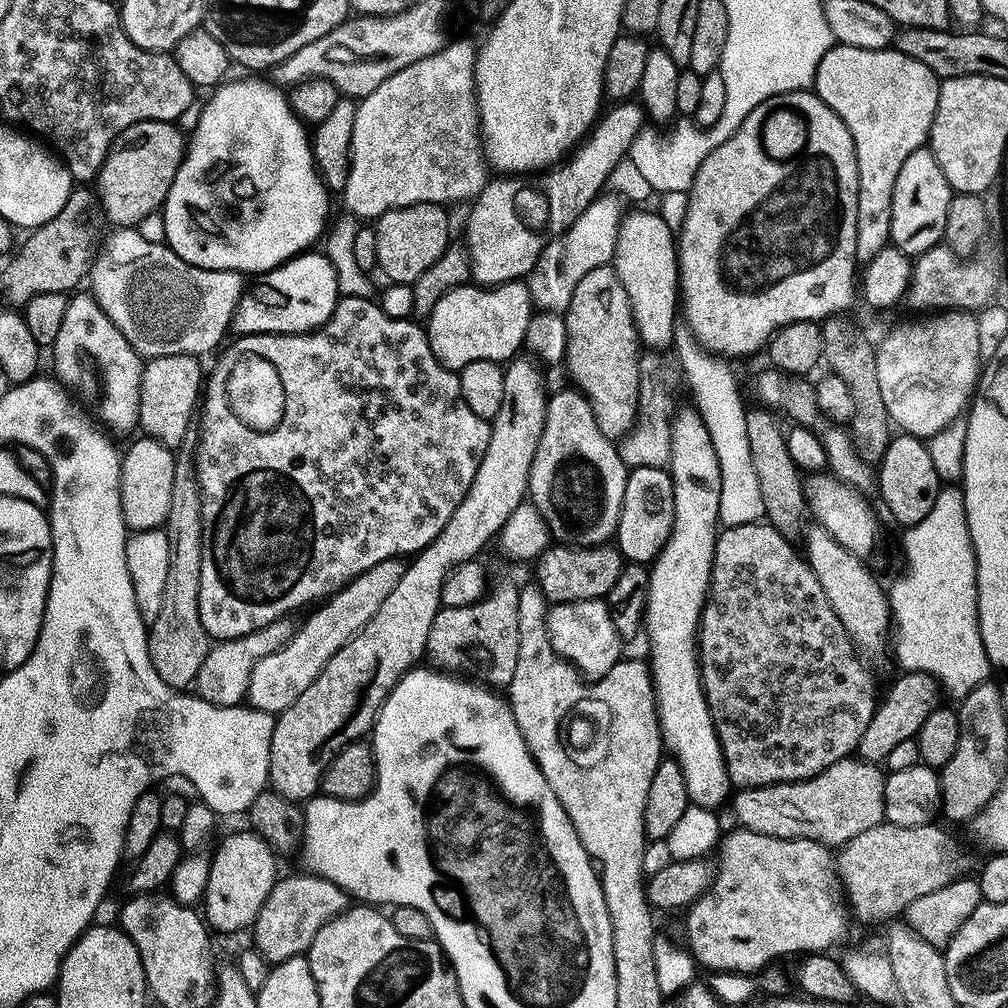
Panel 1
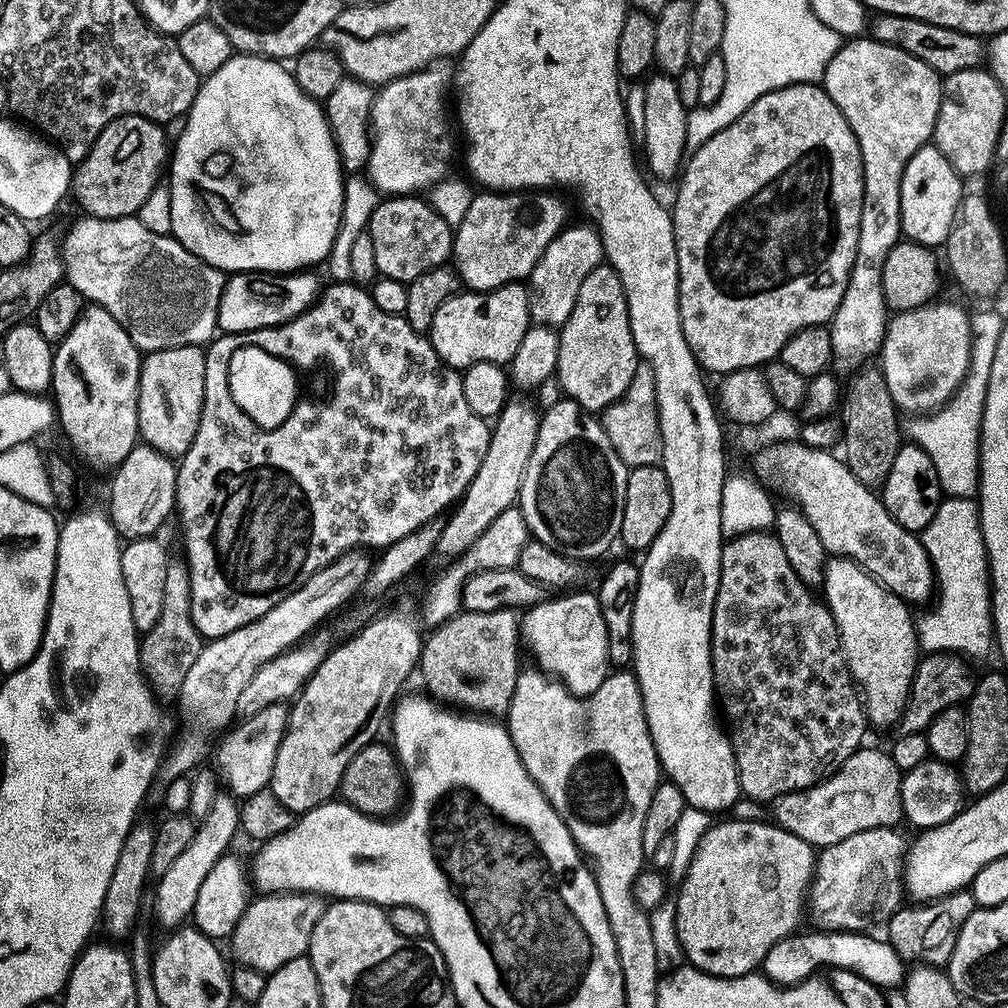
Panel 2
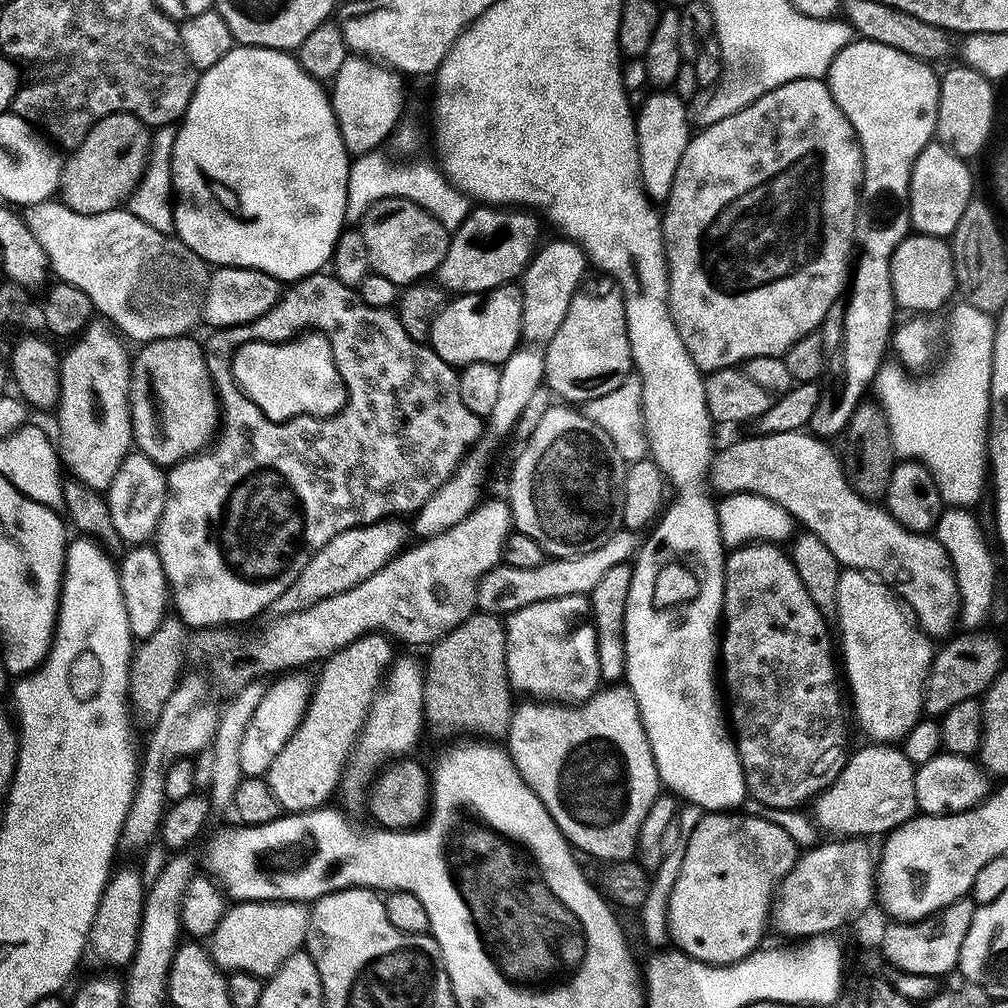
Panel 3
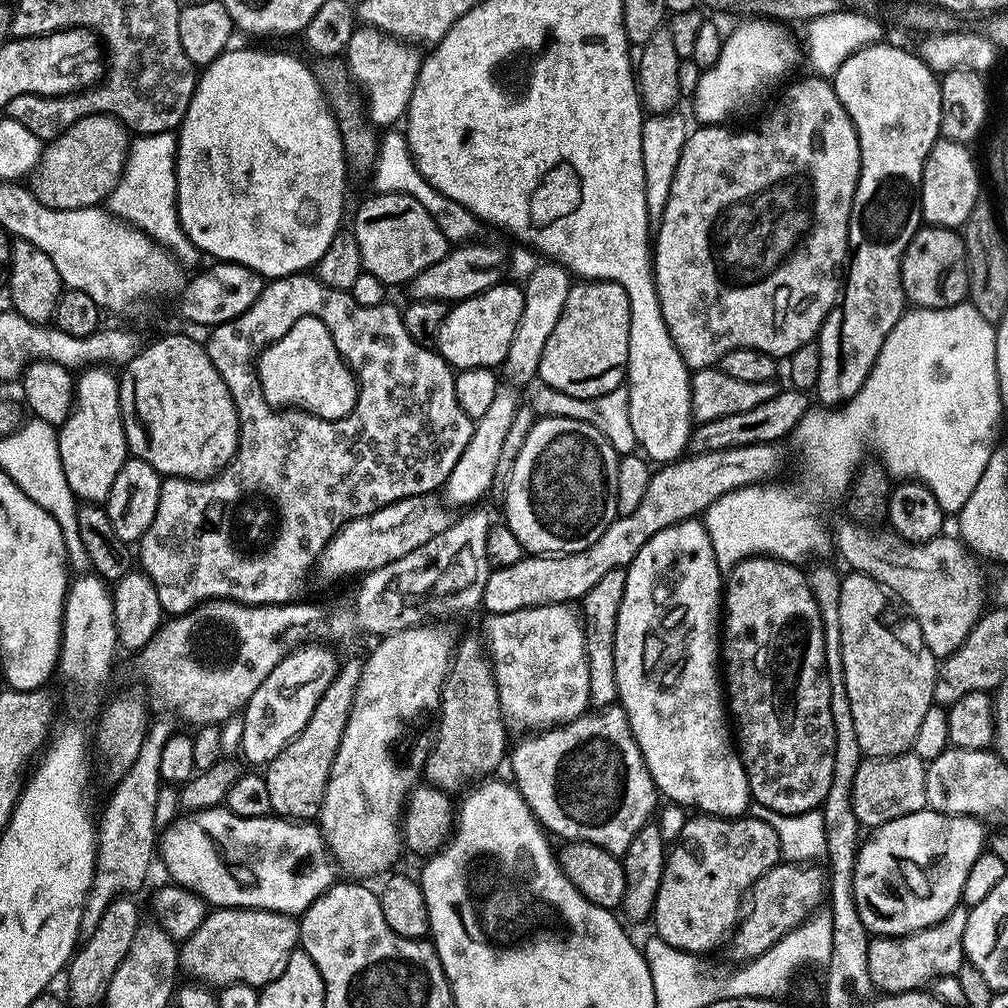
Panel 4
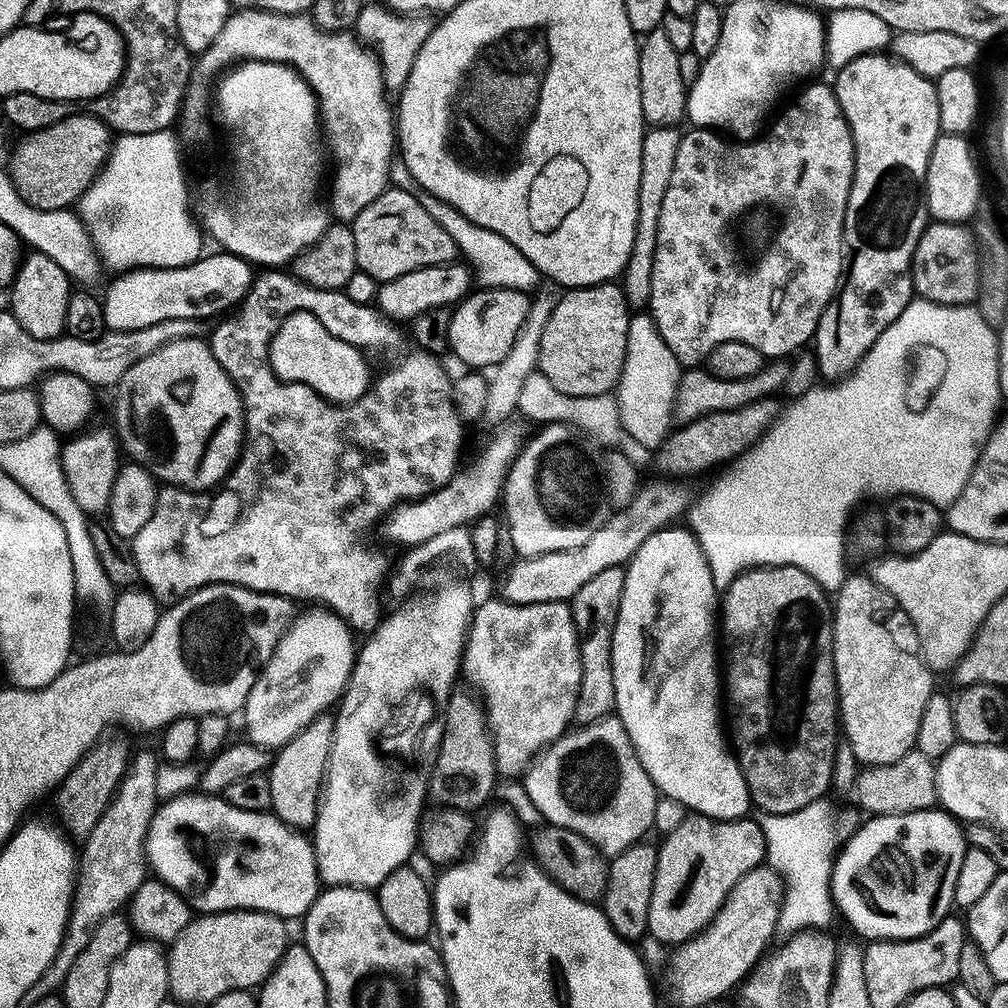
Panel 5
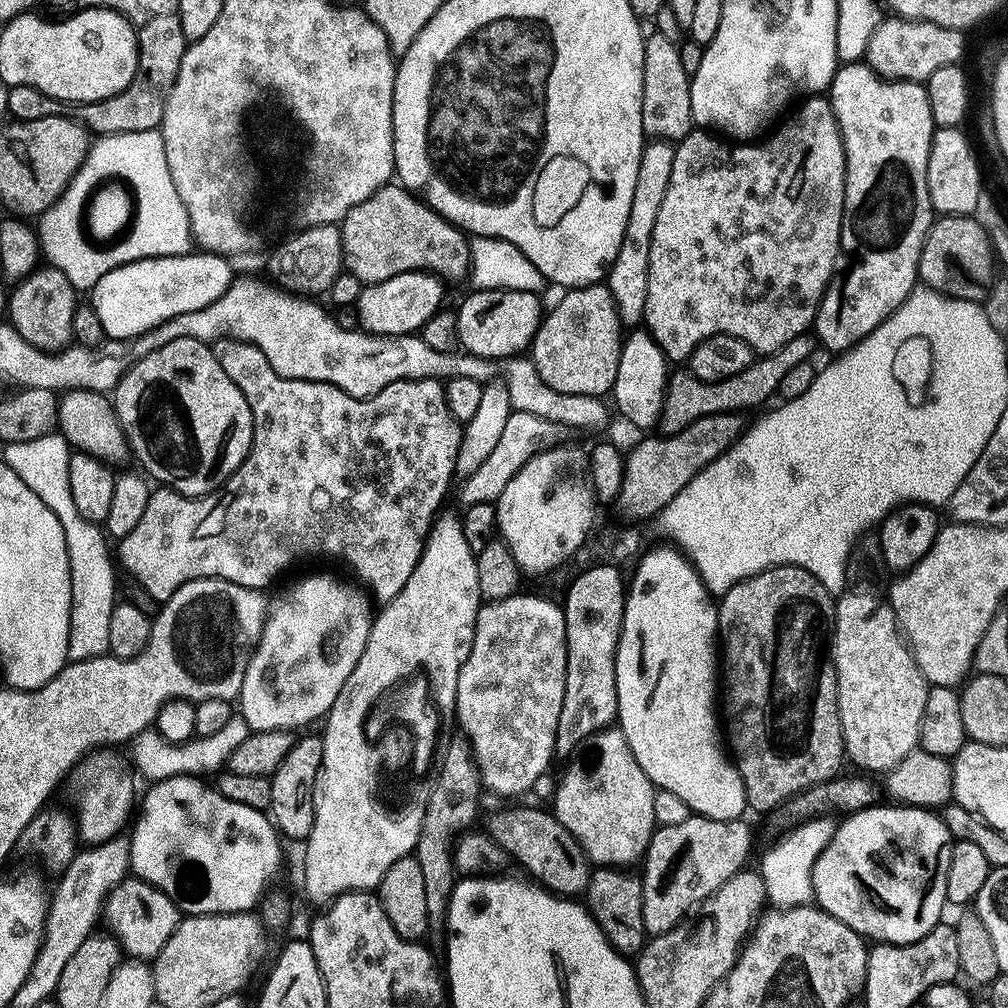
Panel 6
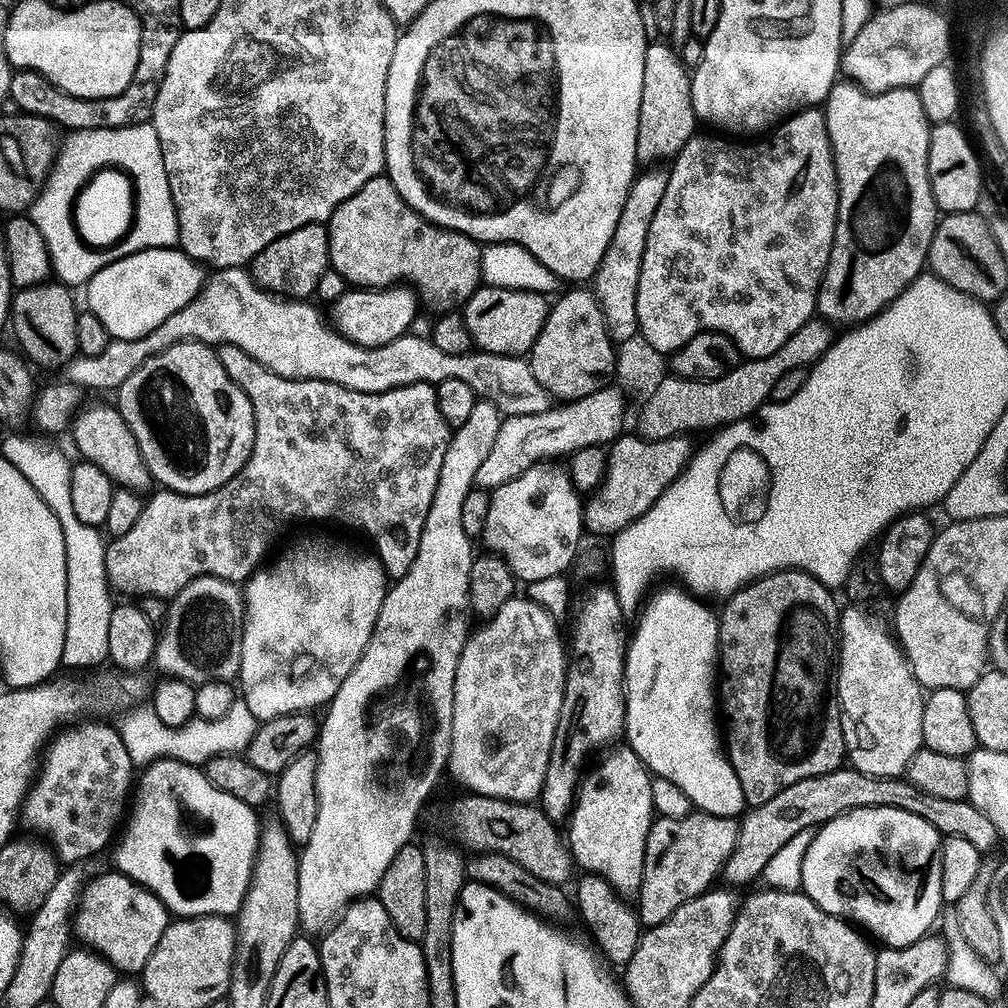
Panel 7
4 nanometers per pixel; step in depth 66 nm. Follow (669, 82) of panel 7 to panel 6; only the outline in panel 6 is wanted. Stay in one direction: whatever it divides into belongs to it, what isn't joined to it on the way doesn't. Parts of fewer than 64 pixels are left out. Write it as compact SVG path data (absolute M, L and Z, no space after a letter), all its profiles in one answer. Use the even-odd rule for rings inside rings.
M653 31L644 42L642 66L642 126L645 137L679 142L693 131L690 106L692 82L682 66L680 44L670 42L660 32Z

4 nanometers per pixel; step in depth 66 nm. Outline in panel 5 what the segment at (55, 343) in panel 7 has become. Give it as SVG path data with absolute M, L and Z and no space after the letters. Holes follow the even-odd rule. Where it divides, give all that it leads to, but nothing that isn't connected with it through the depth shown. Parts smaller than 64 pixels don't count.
M32 250L21 259L20 269L12 279L10 311L14 318L18 318L26 334L34 334L34 338L52 340L55 336L65 335L67 302L73 291L73 281L64 273L62 266L58 266L54 258Z

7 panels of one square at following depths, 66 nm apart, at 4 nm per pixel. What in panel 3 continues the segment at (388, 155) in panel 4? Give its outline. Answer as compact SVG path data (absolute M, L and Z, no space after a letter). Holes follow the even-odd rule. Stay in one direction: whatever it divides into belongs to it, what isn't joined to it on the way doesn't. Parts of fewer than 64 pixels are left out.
M384 150L355 157L348 169L347 219L352 222L363 220L368 207L387 196L404 196L410 202L422 206L430 215L438 218L450 234L464 225L464 220L470 211L469 197L456 189L435 163L423 164L418 160L414 164L392 164L391 158L384 153Z

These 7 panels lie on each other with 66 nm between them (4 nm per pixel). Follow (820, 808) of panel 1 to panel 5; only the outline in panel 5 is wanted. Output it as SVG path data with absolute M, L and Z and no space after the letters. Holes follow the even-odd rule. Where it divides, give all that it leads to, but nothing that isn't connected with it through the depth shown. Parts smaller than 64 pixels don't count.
M915 750L888 765L865 767L856 778L854 797L872 816L893 816L922 812L937 803L936 764Z

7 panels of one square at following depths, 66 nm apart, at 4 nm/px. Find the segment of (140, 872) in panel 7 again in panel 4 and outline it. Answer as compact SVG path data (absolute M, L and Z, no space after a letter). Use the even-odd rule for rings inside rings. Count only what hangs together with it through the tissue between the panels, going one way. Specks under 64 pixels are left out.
M221 806L219 808L204 808L201 812L191 812L185 815L177 822L173 822L163 829L162 835L158 840L158 856L164 859L164 864L168 867L168 872L173 881L188 888L195 896L204 899L205 905L211 906L213 909L218 908L265 908L268 912L287 912L289 914L302 914L306 911L318 897L321 896L327 888L331 888L337 883L338 873L337 865L334 863L333 857L330 855L325 843L324 834L319 827L312 822L293 822L283 818L277 818L275 815L269 814L262 818L242 818L235 816L233 812Z

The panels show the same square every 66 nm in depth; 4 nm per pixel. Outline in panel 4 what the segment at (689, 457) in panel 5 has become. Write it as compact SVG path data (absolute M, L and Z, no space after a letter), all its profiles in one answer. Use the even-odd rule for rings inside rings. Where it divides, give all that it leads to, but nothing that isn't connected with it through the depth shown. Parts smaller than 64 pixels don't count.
M791 386L778 390L774 398L754 406L754 410L742 410L742 414L726 414L726 418L714 418L714 422L697 423L692 433L690 448L693 453L730 450L738 446L755 444L776 444L783 436L791 437L796 431L798 422L808 413L809 393Z

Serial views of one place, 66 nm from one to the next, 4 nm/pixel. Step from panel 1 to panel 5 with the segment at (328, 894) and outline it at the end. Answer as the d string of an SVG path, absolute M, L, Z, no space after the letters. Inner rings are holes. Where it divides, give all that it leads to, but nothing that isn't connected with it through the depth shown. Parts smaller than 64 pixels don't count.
M251 910L210 912L197 915L167 949L169 993L181 1005L200 1003L208 1006L213 1000L217 1000L230 990L259 989L270 973L276 969L284 952L290 946L290 939L288 940L288 932L284 929L284 924L285 921L279 916Z

